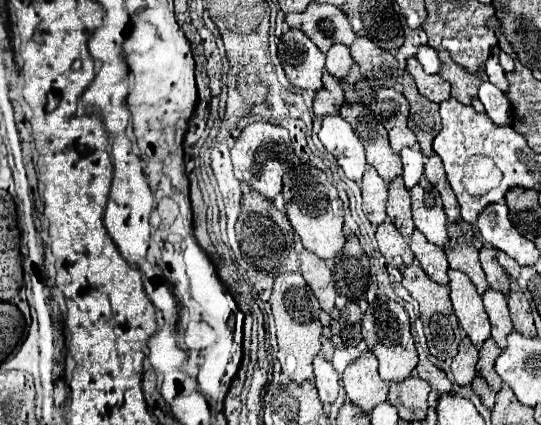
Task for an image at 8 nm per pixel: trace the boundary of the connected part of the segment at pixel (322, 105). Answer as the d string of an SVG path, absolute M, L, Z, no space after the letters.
M325 70L323 72L323 88L315 92L313 112L319 118L323 118L327 114L339 114L339 108L343 102L345 102L345 98L343 98L343 90L339 86L339 80Z

